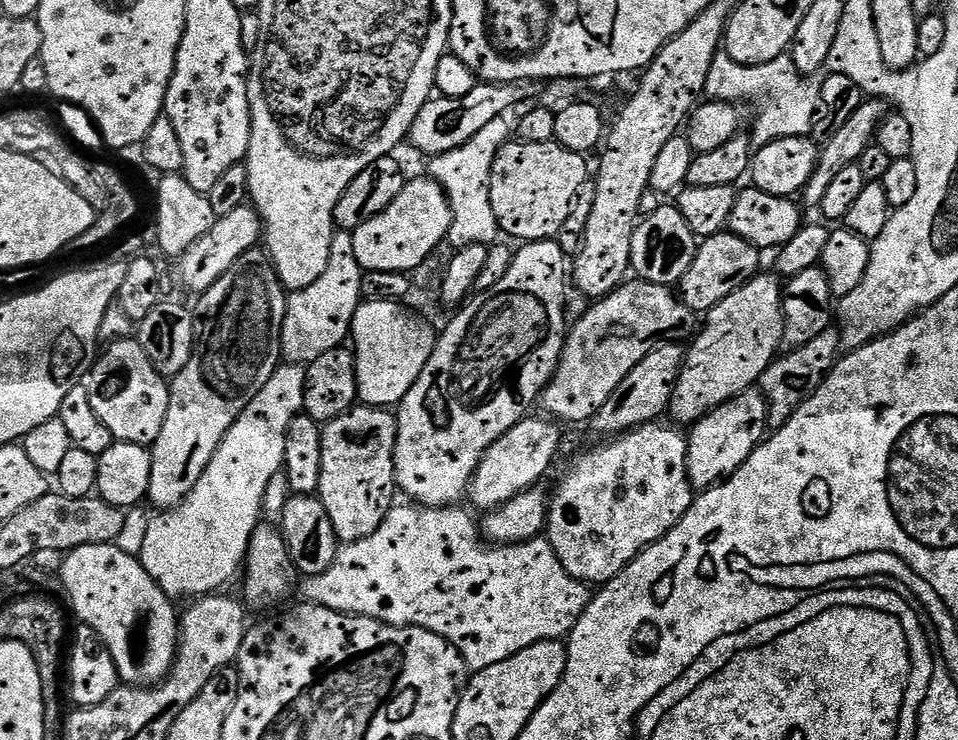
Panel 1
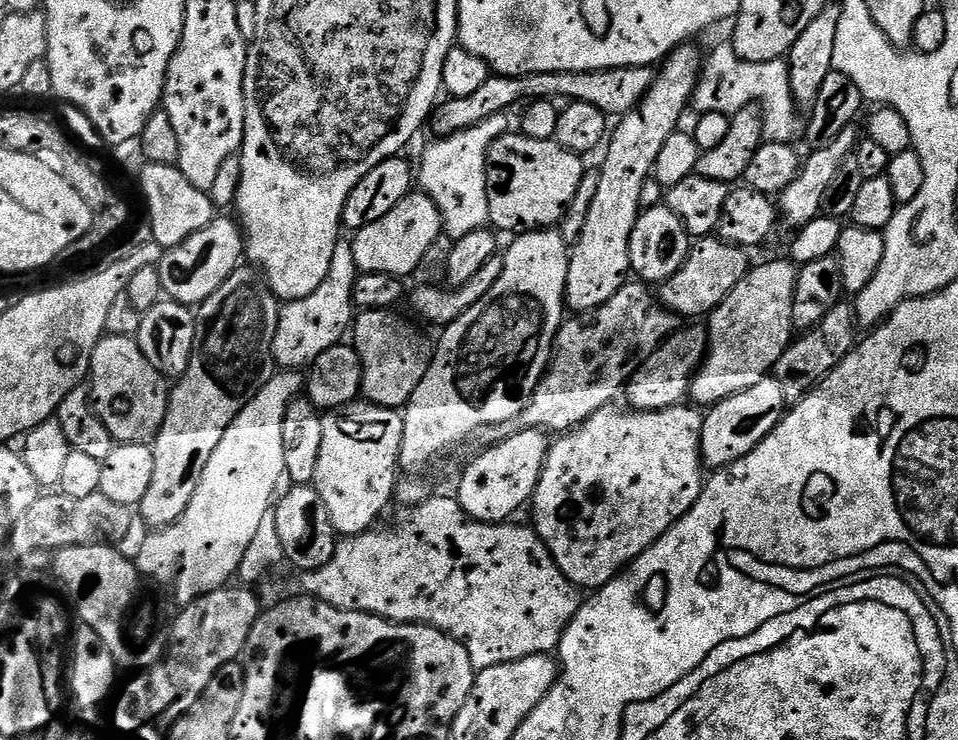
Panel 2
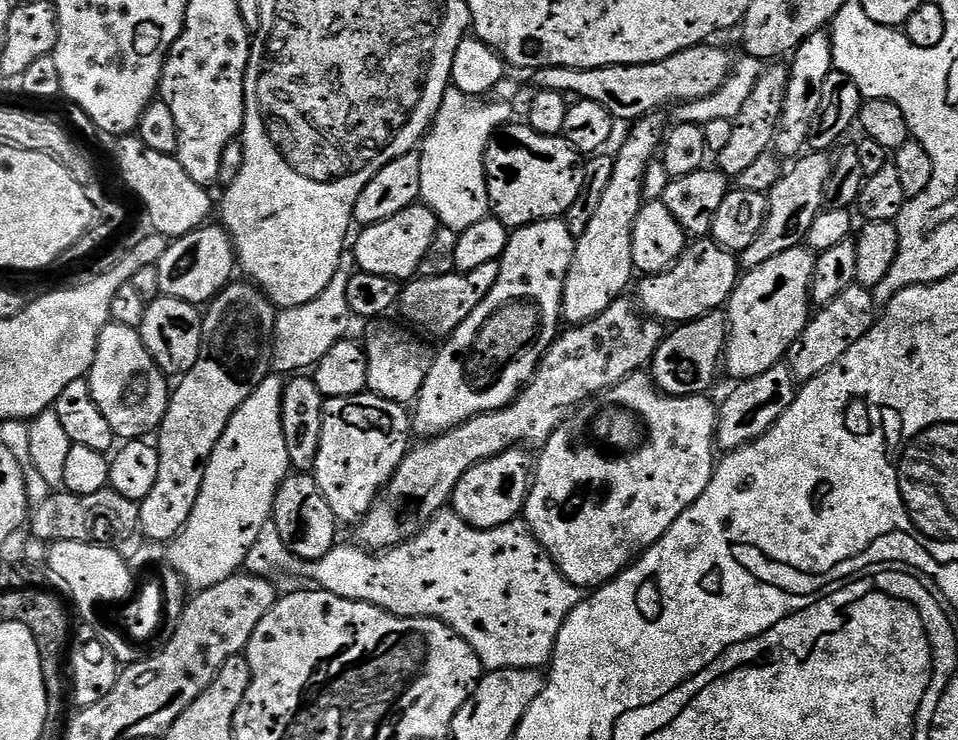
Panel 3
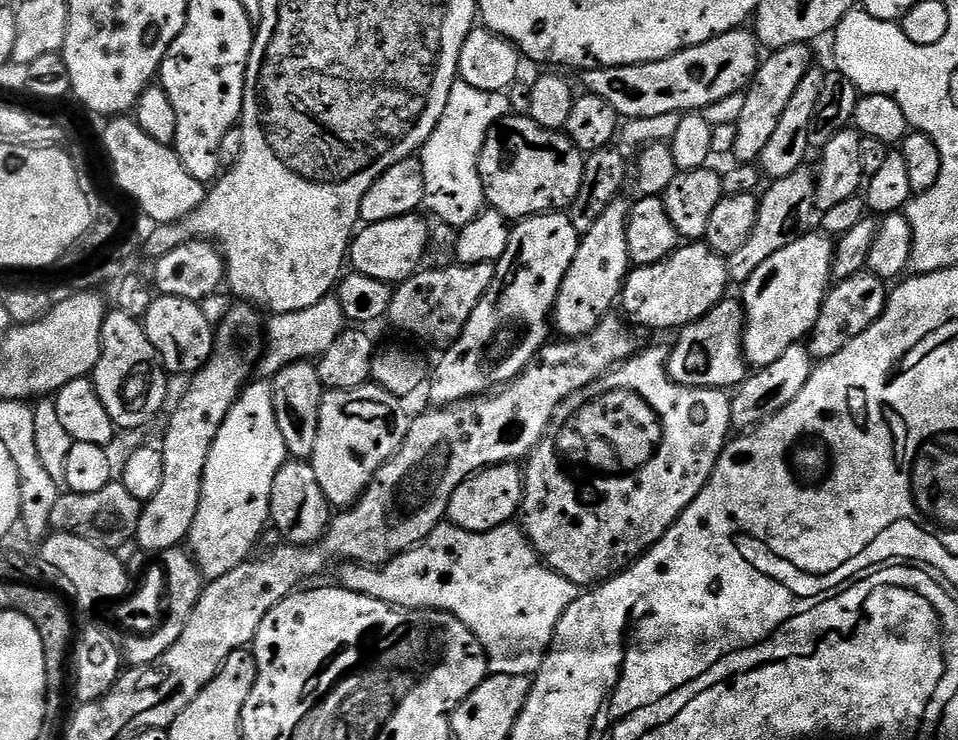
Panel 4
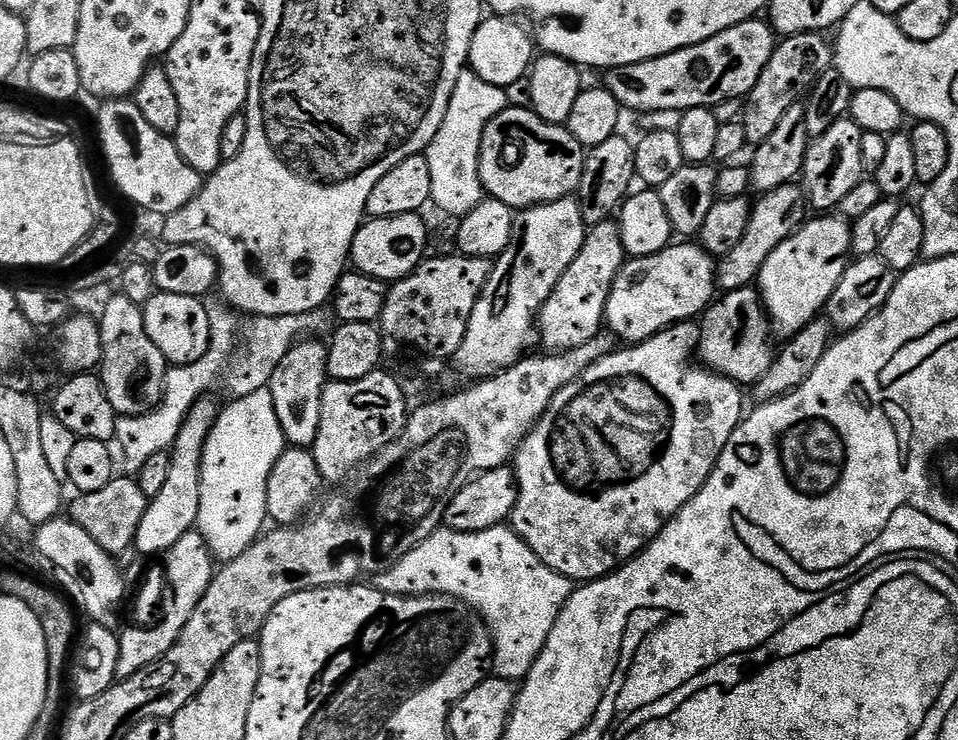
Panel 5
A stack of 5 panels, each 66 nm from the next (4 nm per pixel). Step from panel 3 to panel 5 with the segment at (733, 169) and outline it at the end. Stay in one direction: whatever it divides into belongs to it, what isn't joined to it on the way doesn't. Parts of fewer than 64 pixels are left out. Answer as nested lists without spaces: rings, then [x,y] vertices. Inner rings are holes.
[[[807,32],[783,37],[777,43],[774,54],[770,54],[770,62],[766,62],[766,70],[762,70],[762,78],[758,78],[754,90],[748,92],[742,104],[742,123],[749,145],[766,142],[766,138],[774,134],[778,122],[782,122],[782,114],[803,101],[821,74],[833,67],[834,48],[824,38],[821,33]]]

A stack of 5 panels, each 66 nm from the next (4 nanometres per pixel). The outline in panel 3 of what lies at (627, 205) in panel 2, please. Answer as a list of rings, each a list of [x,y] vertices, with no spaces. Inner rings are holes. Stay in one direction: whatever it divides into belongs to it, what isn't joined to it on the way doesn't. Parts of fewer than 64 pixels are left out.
[[[663,115],[644,116],[631,125],[624,145],[614,152],[613,174],[610,184],[602,191],[598,208],[586,226],[586,232],[576,241],[574,258],[566,274],[564,283],[564,303],[562,316],[569,325],[585,324],[606,306],[621,299],[624,292],[633,283],[632,266],[632,227],[640,213],[644,200],[642,194],[642,178],[646,174],[646,166],[661,151],[662,141],[666,135],[666,120]]]

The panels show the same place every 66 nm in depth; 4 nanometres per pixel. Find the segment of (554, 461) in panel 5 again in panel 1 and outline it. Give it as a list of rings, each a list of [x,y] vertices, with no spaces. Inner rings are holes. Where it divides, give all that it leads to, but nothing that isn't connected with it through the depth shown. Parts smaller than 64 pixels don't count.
[[[660,422],[641,424],[639,428],[633,428],[631,432],[625,432],[607,442],[600,442],[597,448],[582,453],[569,466],[568,473],[557,482],[556,493],[553,494],[552,500],[550,496],[550,503],[546,508],[546,539],[552,543],[552,549],[555,550],[558,562],[564,567],[566,574],[570,574],[576,580],[583,580],[589,586],[603,586],[609,580],[613,580],[631,560],[636,559],[652,544],[657,544],[688,513],[688,508],[694,499],[694,489],[688,478],[688,442],[685,433],[679,427],[671,427],[663,428]]]

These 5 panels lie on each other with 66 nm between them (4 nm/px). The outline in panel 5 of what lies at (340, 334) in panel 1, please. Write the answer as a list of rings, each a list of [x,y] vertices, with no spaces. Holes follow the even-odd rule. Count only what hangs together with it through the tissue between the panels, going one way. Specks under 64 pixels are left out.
[[[317,310],[289,316],[248,316],[245,319],[244,333],[240,336],[240,345],[232,352],[232,328],[228,325],[228,316],[224,312],[213,311],[212,345],[206,350],[206,354],[202,354],[198,362],[169,367],[164,376],[164,393],[153,412],[117,419],[114,444],[118,449],[119,459],[120,456],[124,459],[123,471],[138,474],[154,454],[168,452],[178,438],[178,430],[182,430],[182,422],[190,414],[190,410],[199,400],[205,399],[211,393],[208,391],[215,386],[219,376],[224,379],[225,386],[236,398],[266,388],[272,381],[278,362],[286,358],[289,350],[301,340],[320,334],[316,332],[324,328],[324,314],[323,311]]]

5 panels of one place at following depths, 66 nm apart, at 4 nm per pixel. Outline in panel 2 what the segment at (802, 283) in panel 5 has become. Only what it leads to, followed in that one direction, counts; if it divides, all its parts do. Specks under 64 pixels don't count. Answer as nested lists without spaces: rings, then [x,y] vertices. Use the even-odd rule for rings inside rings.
[[[791,259],[772,260],[769,264],[760,264],[753,267],[730,290],[730,294],[707,317],[708,352],[704,362],[696,371],[696,377],[690,381],[690,400],[696,406],[711,406],[724,400],[728,396],[738,394],[773,371],[775,364],[794,340],[794,325],[792,323],[792,303],[796,293],[796,277],[798,268]]]

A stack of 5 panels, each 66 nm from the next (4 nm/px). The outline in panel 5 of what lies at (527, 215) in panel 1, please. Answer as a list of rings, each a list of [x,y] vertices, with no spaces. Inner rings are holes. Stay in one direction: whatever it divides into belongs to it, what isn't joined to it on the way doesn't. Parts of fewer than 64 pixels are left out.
[[[509,106],[505,108],[503,112],[499,112],[498,115],[488,123],[486,130],[482,134],[482,146],[480,147],[480,181],[482,182],[485,193],[487,193],[491,199],[502,202],[506,206],[513,208],[513,210],[532,208],[536,204],[549,204],[555,200],[566,200],[577,191],[577,188],[582,182],[585,153],[586,150],[578,142],[578,138],[574,138],[574,134],[570,134],[565,125],[551,124],[542,118],[538,118],[538,114],[533,112],[531,107],[524,106],[524,108],[515,108],[515,106]]]

